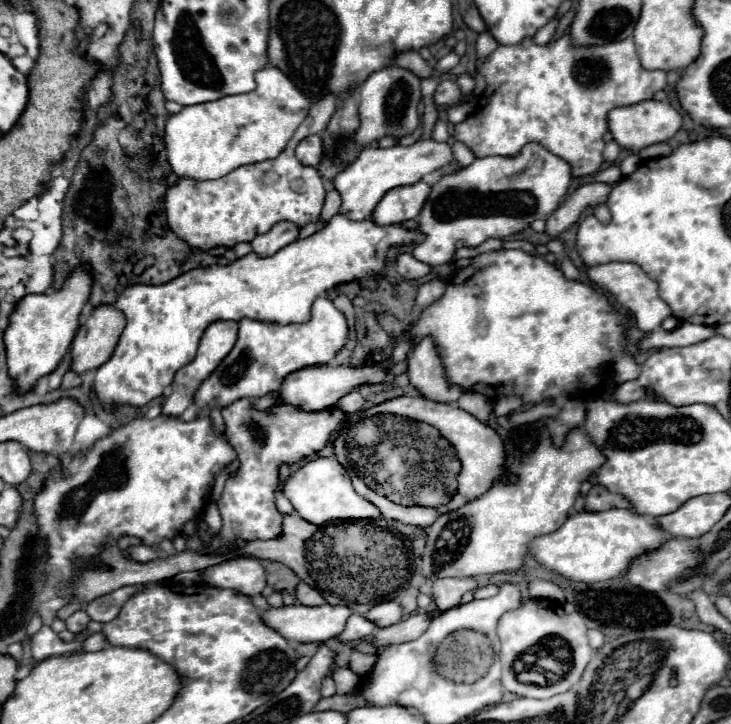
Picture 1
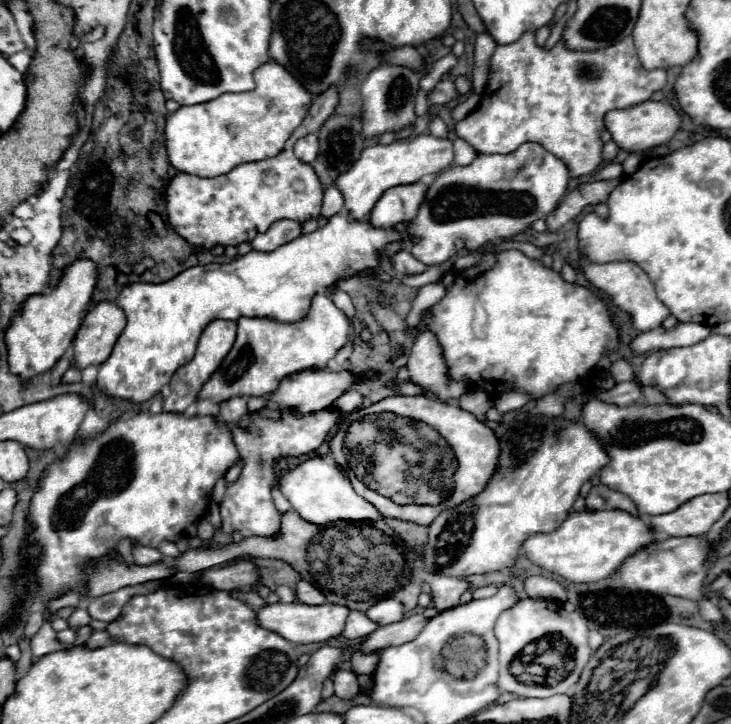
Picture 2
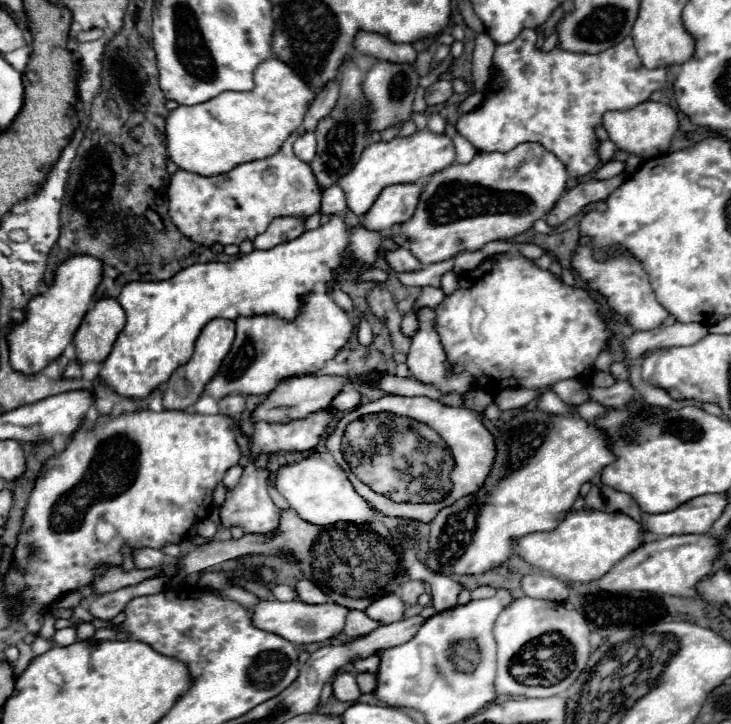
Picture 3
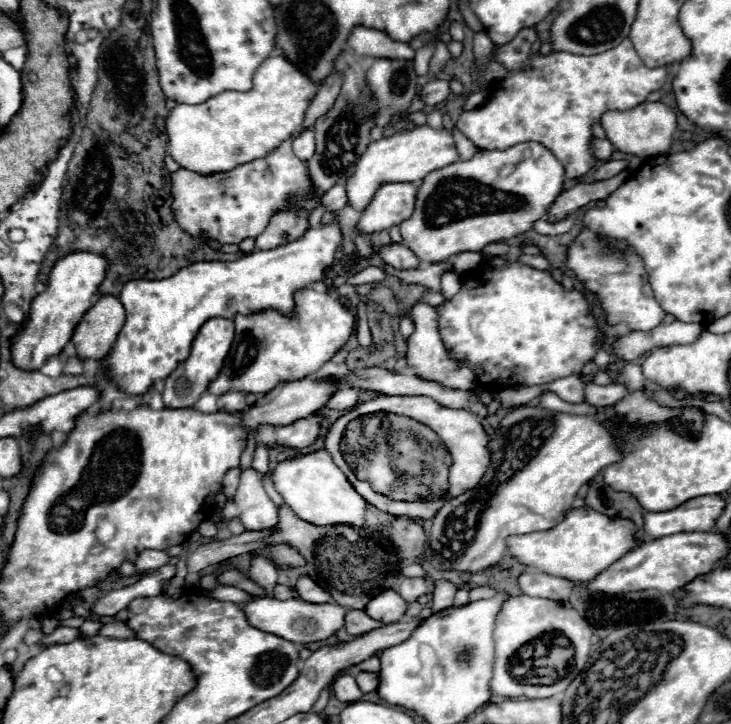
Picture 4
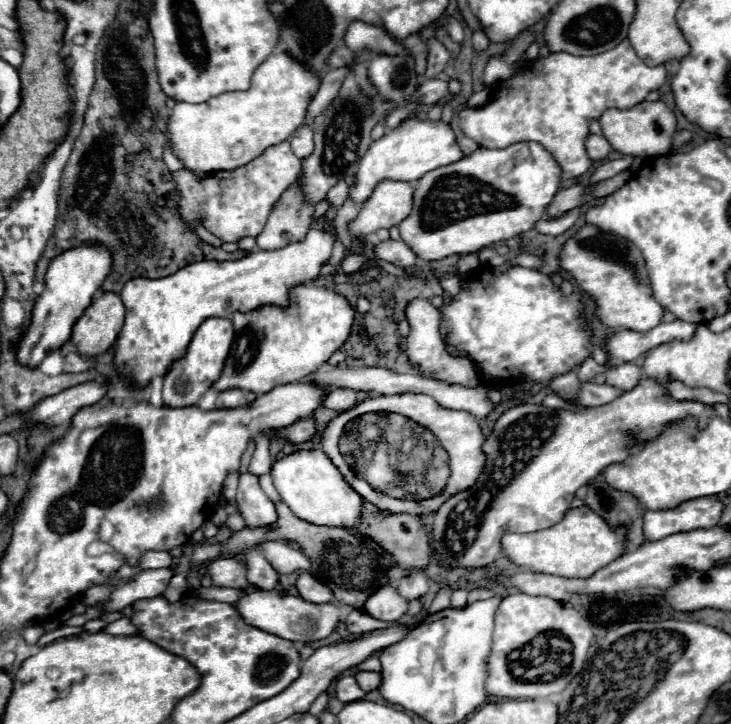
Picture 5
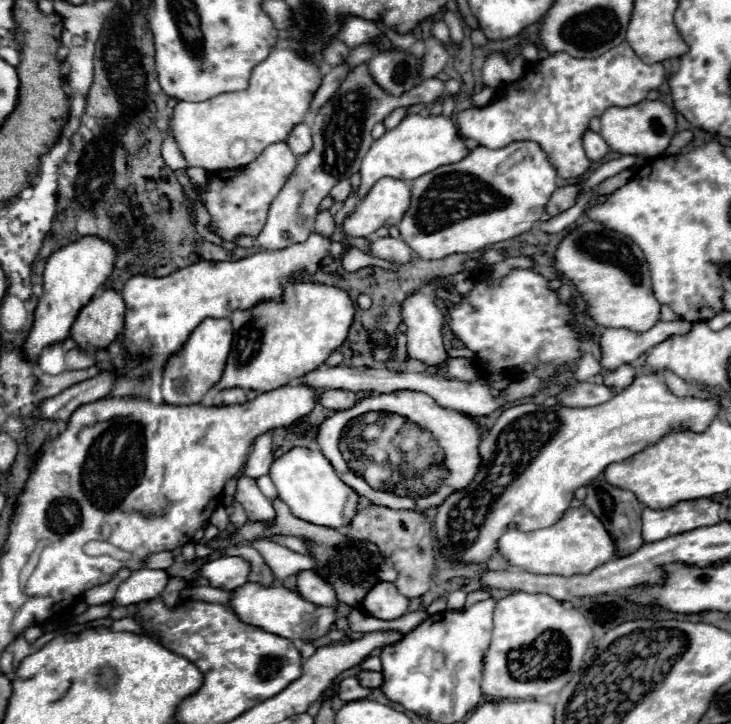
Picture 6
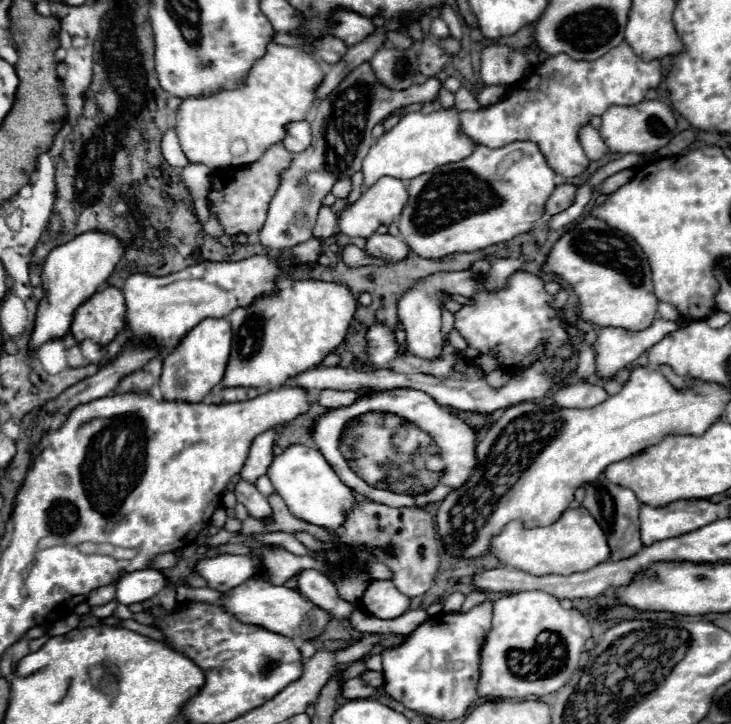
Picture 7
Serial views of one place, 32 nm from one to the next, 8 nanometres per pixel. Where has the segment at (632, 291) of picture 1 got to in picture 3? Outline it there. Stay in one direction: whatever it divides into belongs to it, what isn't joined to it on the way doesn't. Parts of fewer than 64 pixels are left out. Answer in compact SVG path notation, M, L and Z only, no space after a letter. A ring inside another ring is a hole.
M580 238L576 256L572 258L572 268L578 270L578 274L588 282L590 288L594 288L600 294L604 294L608 304L610 304L610 308L614 312L618 312L618 314L624 314L634 330L658 328L666 320L668 310L664 310L658 304L656 296L654 296L654 292L650 288L650 280L648 280L648 276L642 270L638 260L634 260L630 256L620 256L620 258L612 258L612 260L606 260L606 262L596 262L592 258L592 250L590 250L588 240ZM626 276L636 276L636 278L630 278L630 284L626 284Z

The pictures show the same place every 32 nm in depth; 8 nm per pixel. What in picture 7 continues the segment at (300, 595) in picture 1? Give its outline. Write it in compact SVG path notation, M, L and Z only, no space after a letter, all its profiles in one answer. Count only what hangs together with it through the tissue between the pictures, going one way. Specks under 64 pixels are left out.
M302 570L298 574L298 592L316 606L332 612L332 616L336 618L348 618L350 612L356 608L354 604L344 602L336 594L332 580L318 570Z

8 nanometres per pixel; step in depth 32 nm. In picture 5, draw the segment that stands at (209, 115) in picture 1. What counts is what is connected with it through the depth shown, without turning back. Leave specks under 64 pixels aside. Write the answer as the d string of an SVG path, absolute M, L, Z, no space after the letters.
M286 52L270 54L256 68L250 90L224 92L202 104L178 102L168 118L170 148L182 160L184 168L202 176L244 166L262 156L266 148L288 140L304 124L306 108L318 86L320 80Z

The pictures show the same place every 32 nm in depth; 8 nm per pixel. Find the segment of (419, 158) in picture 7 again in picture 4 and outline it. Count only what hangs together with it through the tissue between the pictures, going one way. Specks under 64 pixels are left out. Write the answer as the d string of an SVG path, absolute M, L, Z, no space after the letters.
M416 126L412 132L398 132L390 138L380 138L378 142L370 142L364 156L360 156L354 174L344 180L348 204L354 210L364 212L364 208L368 208L380 184L418 182L424 176L428 176L428 172L434 172L436 168L444 168L456 160L458 160L458 152L454 148L452 134L448 134L446 130L432 130L430 126Z

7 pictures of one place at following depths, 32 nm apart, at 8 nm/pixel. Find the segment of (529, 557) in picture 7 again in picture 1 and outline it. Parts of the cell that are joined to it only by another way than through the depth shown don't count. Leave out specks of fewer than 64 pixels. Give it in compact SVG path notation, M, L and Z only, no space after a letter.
M612 508L606 512L584 510L570 516L556 532L532 540L530 552L542 566L570 580L602 582L622 578L624 572L628 572L628 560L636 560L636 556L640 556L640 552L648 552L648 548L660 548L664 540L670 540L668 532L660 532L652 518L628 508Z

